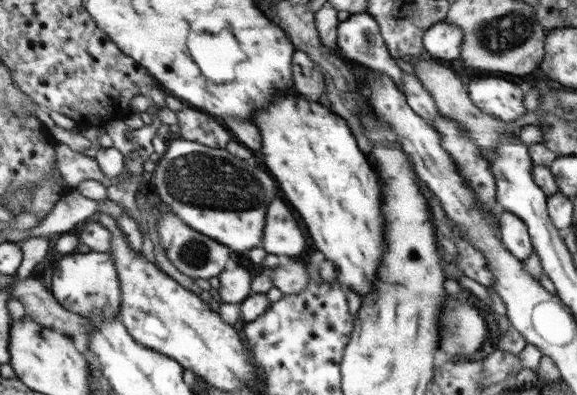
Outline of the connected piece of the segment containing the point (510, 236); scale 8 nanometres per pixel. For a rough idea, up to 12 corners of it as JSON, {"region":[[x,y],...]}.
{"region":[[503,210],[498,232],[503,245],[524,261],[533,253],[528,226]]}

